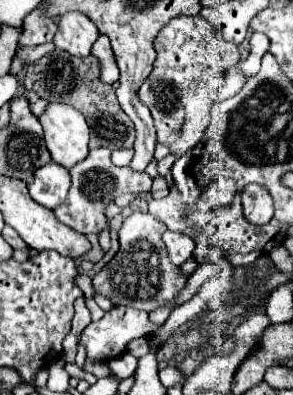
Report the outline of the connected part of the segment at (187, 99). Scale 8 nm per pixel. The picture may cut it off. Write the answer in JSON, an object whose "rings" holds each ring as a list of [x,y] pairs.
{"rings":[[[177,16],[165,26],[165,30],[161,30],[157,38],[157,60],[153,64],[151,74],[145,78],[139,90],[139,98],[149,106],[153,114],[157,128],[157,142],[171,144],[177,140],[175,146],[187,150],[201,140],[209,124],[211,108],[217,102],[237,94],[249,80],[249,76],[245,76],[239,70],[239,64],[235,64],[237,60],[239,60],[237,46],[225,42],[217,34],[217,30],[213,30],[213,26],[201,16]]]}

